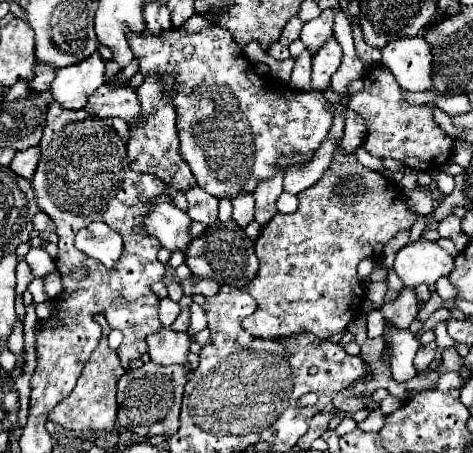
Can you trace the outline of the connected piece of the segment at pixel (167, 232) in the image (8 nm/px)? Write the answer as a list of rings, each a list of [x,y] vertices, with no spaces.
[[[157,202],[149,206],[149,216],[145,218],[145,228],[153,234],[163,248],[169,252],[185,252],[189,248],[191,236],[191,218],[187,212],[181,212],[173,202]]]

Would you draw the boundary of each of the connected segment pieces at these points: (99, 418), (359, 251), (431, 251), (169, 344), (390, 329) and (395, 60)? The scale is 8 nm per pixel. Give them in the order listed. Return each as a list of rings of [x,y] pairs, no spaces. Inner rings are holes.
[[[97,314],[95,322],[99,322],[103,328],[101,344],[93,350],[91,360],[85,364],[81,378],[79,378],[75,390],[71,392],[71,396],[61,400],[49,414],[49,420],[63,426],[65,430],[83,432],[83,430],[119,430],[121,428],[121,424],[117,422],[117,380],[125,374],[125,370],[119,364],[117,352],[113,348],[109,348],[109,344],[107,344],[107,336],[109,336],[111,328],[107,324],[105,316]]]
[[[337,146],[331,166],[321,180],[299,194],[299,208],[293,214],[277,212],[273,220],[263,226],[261,236],[255,242],[261,264],[259,274],[245,288],[259,302],[259,308],[253,316],[243,320],[243,328],[257,338],[283,338],[307,330],[325,340],[343,332],[347,324],[359,316],[365,300],[365,288],[357,278],[357,264],[363,258],[373,258],[375,250],[377,256],[381,256],[383,246],[393,240],[397,232],[411,230],[417,218],[419,216],[407,208],[397,186],[391,190],[391,182],[381,172],[365,168],[357,162],[353,152],[345,154],[343,148]]]
[[[425,240],[407,244],[395,258],[395,272],[407,288],[415,288],[419,284],[435,286],[441,276],[449,276],[453,272],[453,266],[455,258],[447,250]]]
[[[161,328],[157,334],[147,336],[147,344],[149,344],[151,362],[159,366],[179,364],[179,366],[185,366],[187,372],[191,372],[191,366],[187,360],[189,346],[191,346],[189,334],[173,332],[171,328]]]
[[[385,326],[383,338],[387,342],[387,352],[391,356],[391,372],[395,382],[407,382],[415,378],[417,370],[413,368],[413,358],[419,344],[419,338],[407,330],[395,326]]]
[[[423,36],[399,38],[395,42],[389,42],[381,50],[381,54],[381,62],[391,70],[403,90],[425,92],[433,88],[433,54]]]

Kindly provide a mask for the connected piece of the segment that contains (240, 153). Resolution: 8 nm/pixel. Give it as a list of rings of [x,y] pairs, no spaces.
[[[219,26],[203,28],[197,34],[181,34],[177,28],[171,28],[159,36],[149,32],[145,34],[127,34],[129,46],[139,60],[139,72],[143,76],[175,76],[171,86],[171,104],[177,114],[177,132],[179,132],[179,152],[189,164],[197,184],[215,198],[235,198],[237,194],[253,194],[257,184],[273,178],[281,170],[277,166],[279,158],[287,156],[313,156],[321,142],[327,138],[329,128],[333,126],[333,106],[325,100],[323,92],[299,92],[289,84],[279,84],[275,80],[263,80],[253,64],[245,58],[241,46],[233,42],[229,30]]]

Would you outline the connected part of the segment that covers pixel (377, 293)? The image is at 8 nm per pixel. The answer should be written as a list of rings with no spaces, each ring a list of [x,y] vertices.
[[[373,282],[369,288],[367,288],[367,298],[375,304],[375,308],[379,310],[383,306],[383,296],[387,292],[387,282]]]

